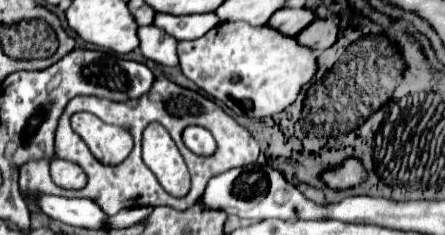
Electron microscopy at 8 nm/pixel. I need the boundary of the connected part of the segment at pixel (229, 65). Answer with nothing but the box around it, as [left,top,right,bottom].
[177,22,317,118]

